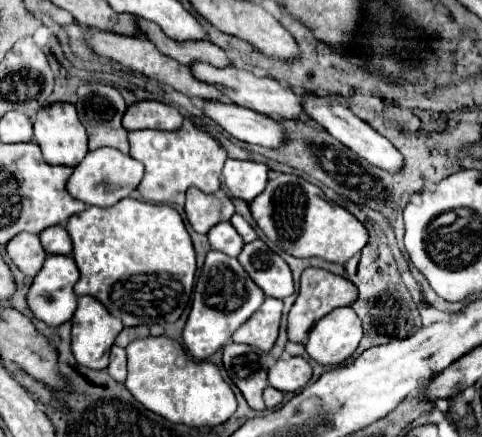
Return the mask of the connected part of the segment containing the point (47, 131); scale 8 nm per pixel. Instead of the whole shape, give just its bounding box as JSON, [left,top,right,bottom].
[34,102,88,166]

